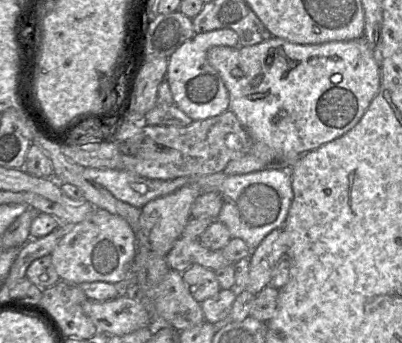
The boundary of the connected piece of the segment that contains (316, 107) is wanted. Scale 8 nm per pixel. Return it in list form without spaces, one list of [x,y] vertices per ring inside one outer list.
[[[272,36],[269,40],[247,47],[211,47],[207,51],[207,61],[218,72],[229,93],[229,110],[235,114],[240,123],[254,139],[252,154],[231,161],[223,170],[223,173],[226,175],[248,174],[266,168],[291,168],[305,153],[316,150],[322,145],[336,140],[352,130],[359,123],[370,103],[378,94],[381,85],[380,67],[376,63],[373,53],[364,37],[346,42],[336,41],[315,45],[301,45]]]

